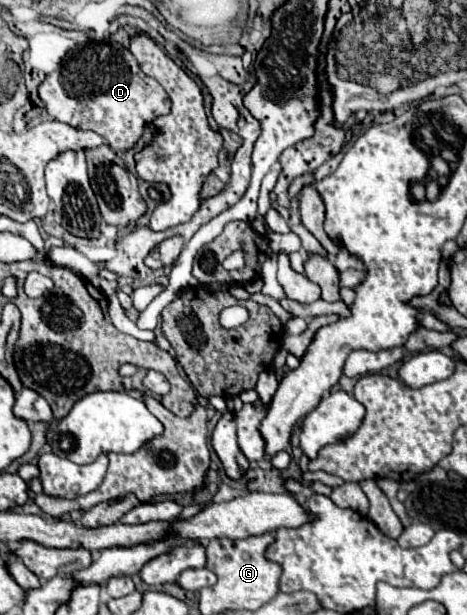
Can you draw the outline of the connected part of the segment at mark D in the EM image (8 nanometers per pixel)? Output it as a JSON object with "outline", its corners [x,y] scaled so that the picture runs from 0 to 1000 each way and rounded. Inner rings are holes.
{"outline":[[[246,65],[195,68],[152,81],[131,111],[88,133],[84,159],[105,189],[156,208],[216,218],[246,247],[281,244],[302,228],[315,202],[366,179],[349,140],[306,120],[289,91]]]}

